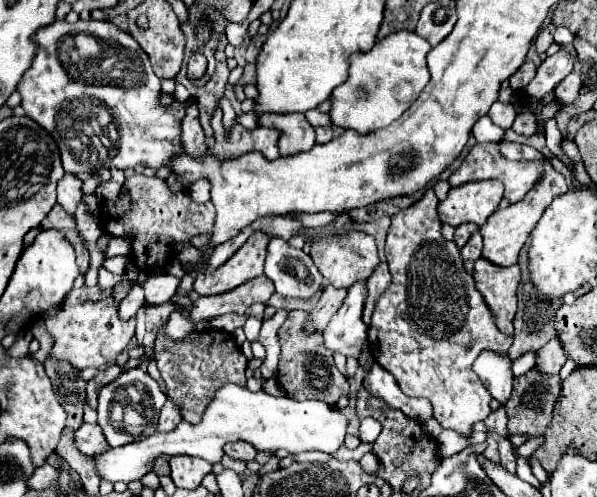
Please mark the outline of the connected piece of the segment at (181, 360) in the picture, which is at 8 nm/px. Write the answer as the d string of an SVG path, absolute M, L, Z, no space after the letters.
M159 330L153 352L167 388L165 394L169 400L179 402L183 420L189 424L197 424L201 420L203 410L215 396L217 388L221 388L227 382L245 386L247 358L237 348L237 344L233 344L233 336L227 332L217 332L217 330L195 332L181 342L173 342L165 338L163 332Z

